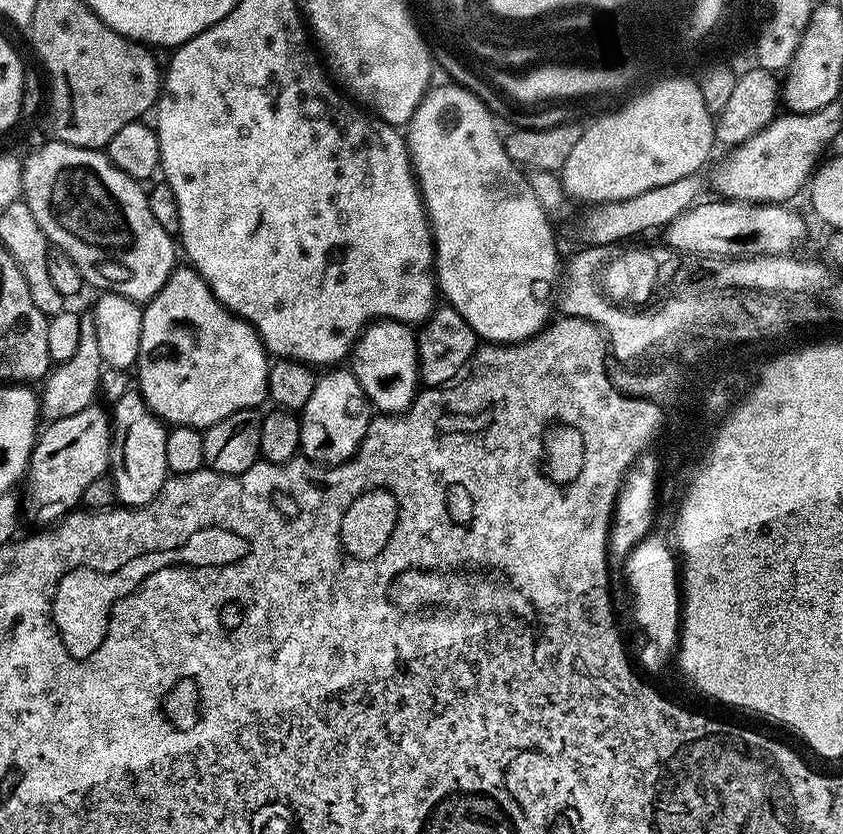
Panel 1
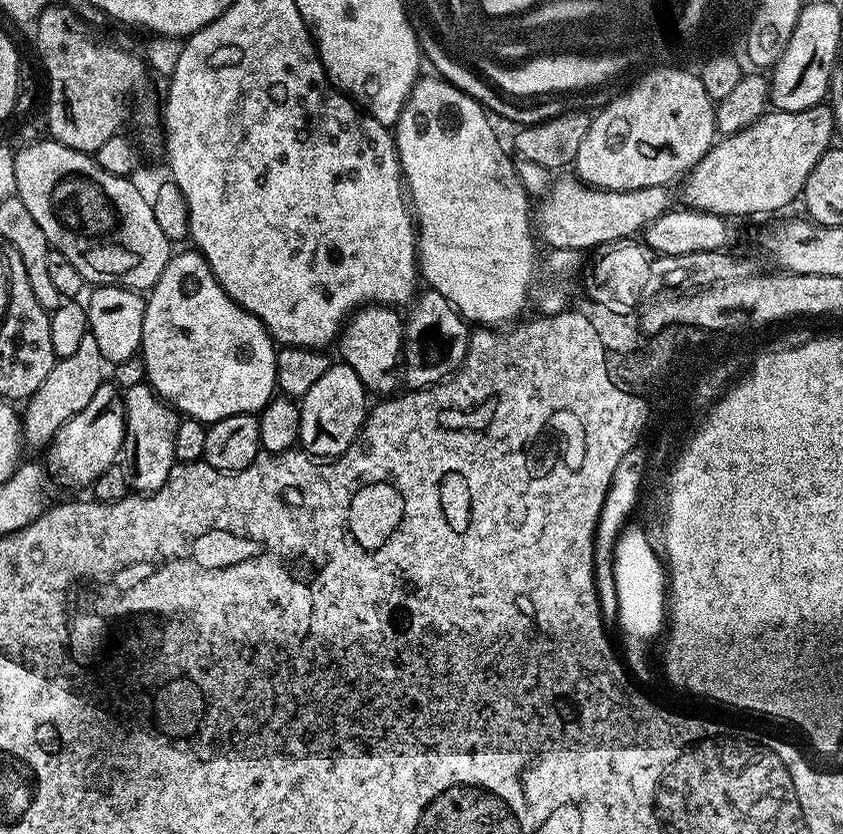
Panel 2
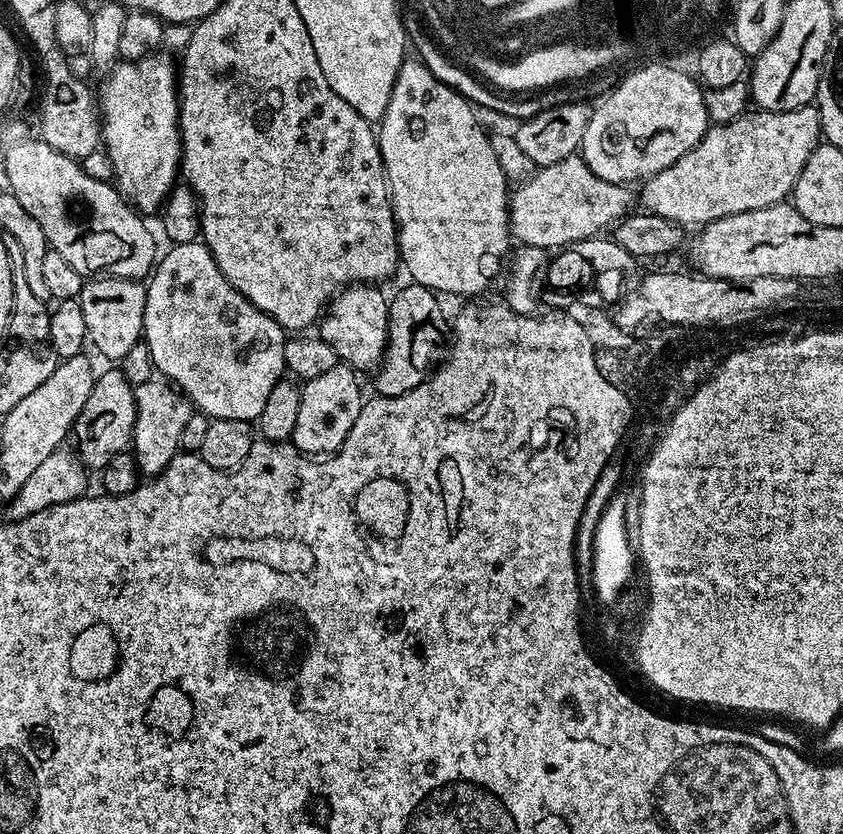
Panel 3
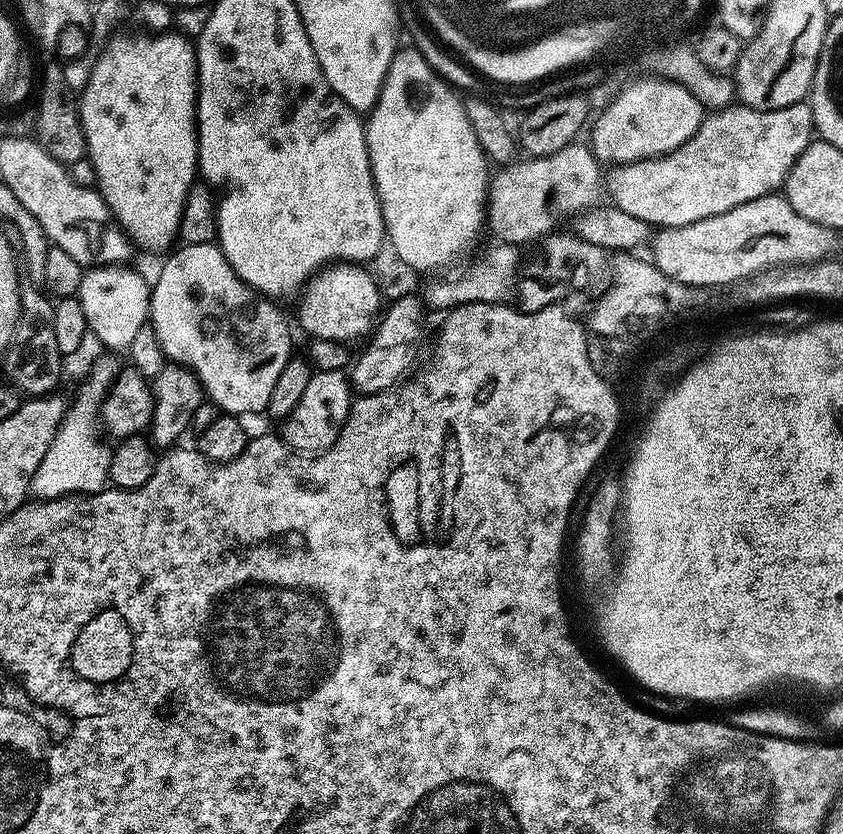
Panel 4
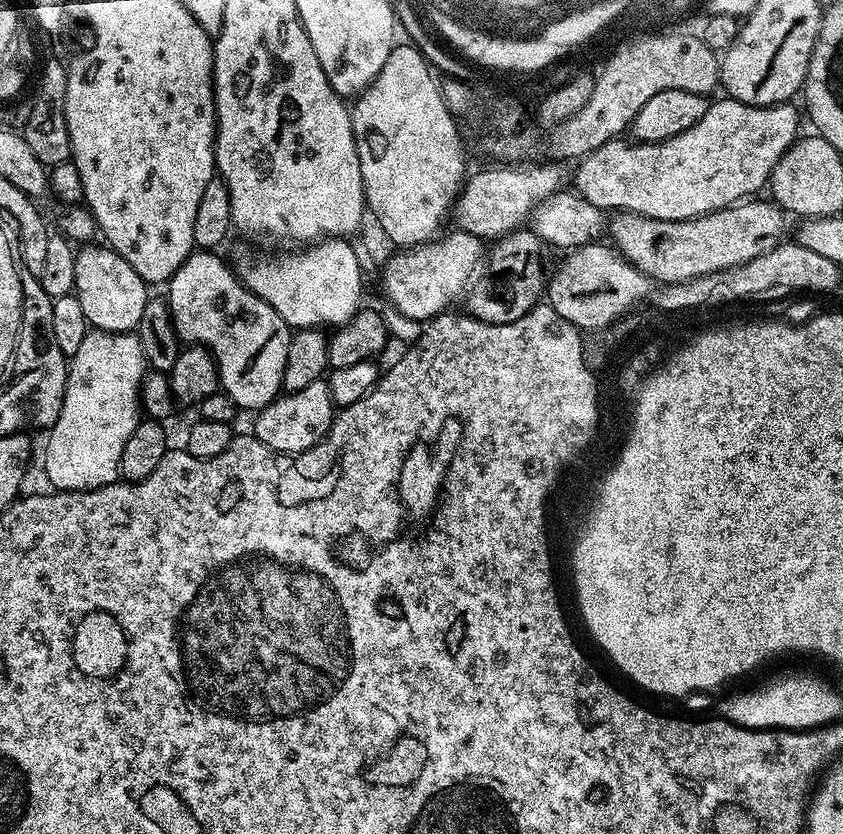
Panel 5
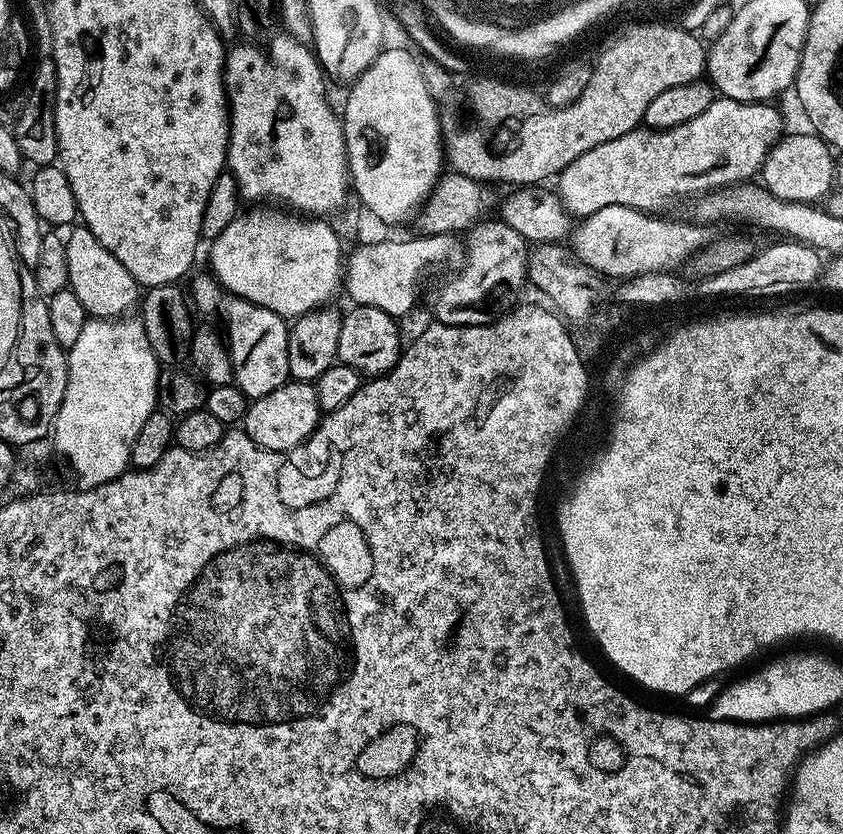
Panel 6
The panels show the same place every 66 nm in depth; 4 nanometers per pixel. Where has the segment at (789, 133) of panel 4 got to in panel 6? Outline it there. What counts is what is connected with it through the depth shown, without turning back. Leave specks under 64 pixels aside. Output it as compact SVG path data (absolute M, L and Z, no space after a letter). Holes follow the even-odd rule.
M717 98L713 100L710 106L706 106L706 110L702 110L702 114L698 114L698 118L690 118L690 122L682 122L682 126L674 126L673 128L661 128L659 130L647 126L641 126L632 132L622 134L622 138L614 138L610 142L602 142L602 146L594 146L594 150L586 150L586 154L582 154L578 158L574 158L574 162L570 162L570 166L566 166L561 170L558 183L558 195L560 201L564 203L564 209L576 218L583 218L594 214L598 210L602 210L602 206L630 206L638 209L639 212L649 214L660 214L675 202L679 196L688 196L687 198L695 198L703 196L705 192L712 192L715 188L729 188L731 184L742 184L753 179L752 176L761 171L764 166L764 159L768 156L768 151L780 141L782 133L785 131L786 121L781 116L781 109L772 102L761 102L759 104L747 104L746 102L738 102L737 100L725 100Z

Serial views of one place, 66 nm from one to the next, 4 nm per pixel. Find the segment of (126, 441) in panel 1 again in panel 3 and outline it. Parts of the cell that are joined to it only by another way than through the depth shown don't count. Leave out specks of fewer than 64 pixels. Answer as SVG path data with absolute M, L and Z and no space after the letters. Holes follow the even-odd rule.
M153 378L150 382L135 385L136 422L131 447L134 449L136 464L145 477L155 478L166 470L166 466L181 451L182 429L191 418L194 405L175 384Z

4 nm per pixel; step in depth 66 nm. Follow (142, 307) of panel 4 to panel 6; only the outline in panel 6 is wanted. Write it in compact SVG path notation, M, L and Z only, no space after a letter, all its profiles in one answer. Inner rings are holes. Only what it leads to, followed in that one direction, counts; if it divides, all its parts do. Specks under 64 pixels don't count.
M76 227L71 229L72 233L67 233L64 241L68 287L78 294L78 302L82 302L89 317L120 318L131 313L138 304L138 285L130 270L126 270L126 266L122 266L122 262L118 262L118 258L114 258L114 254L110 254L88 228Z

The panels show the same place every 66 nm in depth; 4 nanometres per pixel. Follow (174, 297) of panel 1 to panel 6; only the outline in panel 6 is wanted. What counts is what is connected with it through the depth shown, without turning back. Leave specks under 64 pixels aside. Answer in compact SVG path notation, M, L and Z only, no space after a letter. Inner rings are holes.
M211 275L195 276L191 277L191 303L197 313L217 312L220 315L220 320L224 323L222 332L226 337L232 363L232 378L236 387L242 390L242 394L247 396L249 401L254 401L270 394L270 390L278 390L278 386L289 383L286 358L289 325L285 317L274 314L274 310L266 310L254 302L244 300L241 296L225 292Z

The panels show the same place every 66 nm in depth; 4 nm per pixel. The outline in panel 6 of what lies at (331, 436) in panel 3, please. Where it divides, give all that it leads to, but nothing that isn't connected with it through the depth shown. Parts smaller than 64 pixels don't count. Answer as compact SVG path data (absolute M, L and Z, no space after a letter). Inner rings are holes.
M289 382L249 403L248 412L242 421L242 431L245 437L253 440L259 448L271 452L285 452L307 440L319 426L321 419L315 383Z

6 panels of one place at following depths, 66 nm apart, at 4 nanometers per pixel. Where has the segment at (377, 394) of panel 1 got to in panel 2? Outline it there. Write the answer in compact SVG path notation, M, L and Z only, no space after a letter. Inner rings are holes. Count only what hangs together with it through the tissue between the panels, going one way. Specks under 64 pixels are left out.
M392 306L361 307L343 325L338 337L339 359L348 364L350 370L354 370L354 374L358 374L365 389L372 394L375 392L391 393L393 391L391 388L395 386L396 380L398 384L398 369L402 364L402 349L405 347L406 337L402 316L396 312L399 311Z

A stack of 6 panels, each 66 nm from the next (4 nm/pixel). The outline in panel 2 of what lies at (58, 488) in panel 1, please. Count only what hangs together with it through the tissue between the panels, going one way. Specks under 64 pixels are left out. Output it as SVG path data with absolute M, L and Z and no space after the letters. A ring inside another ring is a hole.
M105 382L102 386L98 386L98 390L94 390L94 398L90 402L86 402L86 406L82 406L82 410L78 410L78 414L74 414L74 418L70 418L56 432L56 437L51 444L47 445L48 460L69 480L72 484L88 484L95 485L100 475L108 469L111 464L117 463L119 452L124 448L124 402L122 399L121 389L115 383Z

